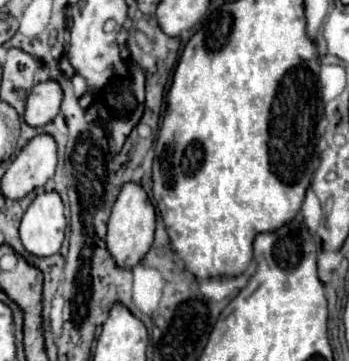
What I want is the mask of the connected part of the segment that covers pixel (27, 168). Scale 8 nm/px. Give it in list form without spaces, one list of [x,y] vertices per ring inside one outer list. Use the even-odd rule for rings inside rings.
[[[50,134],[34,136],[16,156],[2,178],[2,194],[10,200],[24,198],[38,186],[44,186],[56,170],[56,142]]]

